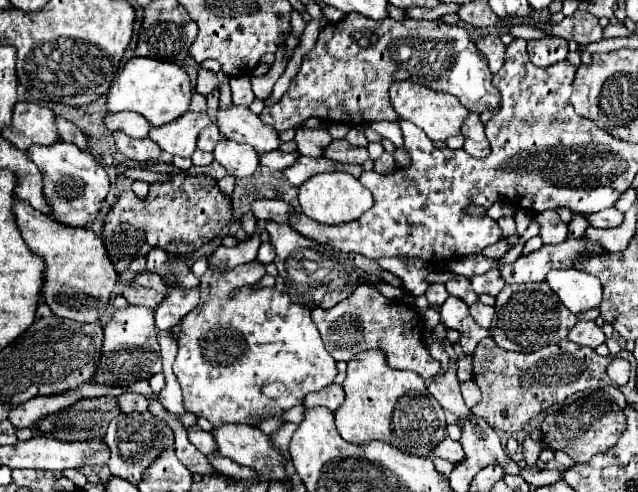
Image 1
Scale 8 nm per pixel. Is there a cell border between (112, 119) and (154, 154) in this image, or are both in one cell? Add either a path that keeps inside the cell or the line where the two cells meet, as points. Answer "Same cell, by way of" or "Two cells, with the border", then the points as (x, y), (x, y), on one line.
Two cells, with the border (113, 132), (121, 131), (124, 132), (127, 136), (129, 136), (129, 138), (134, 139), (145, 139), (149, 137)

